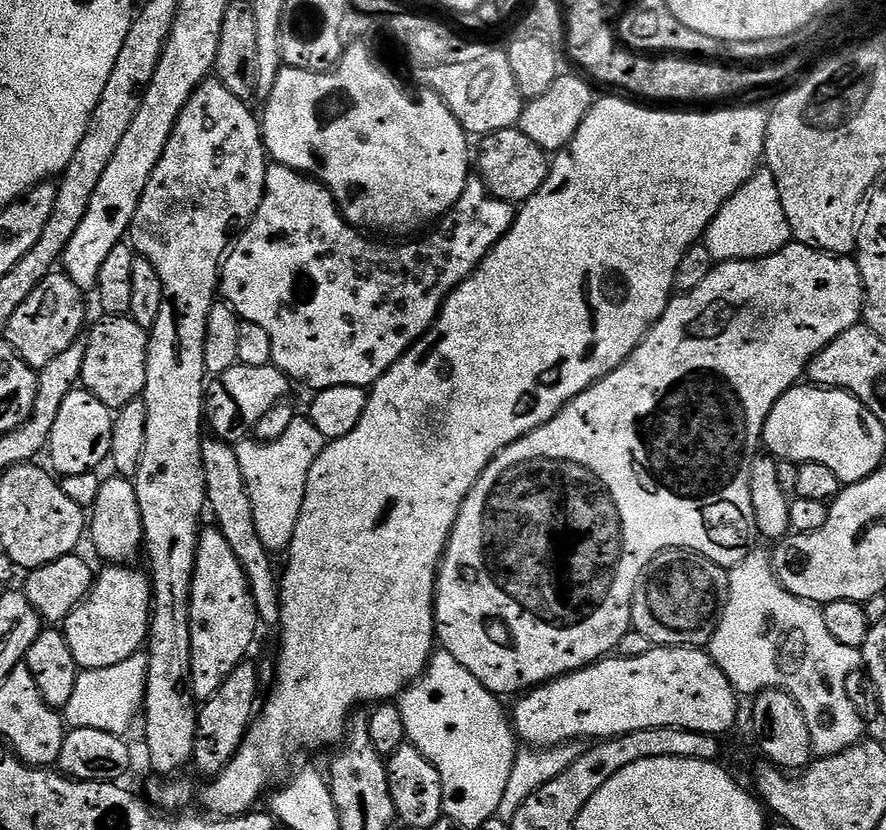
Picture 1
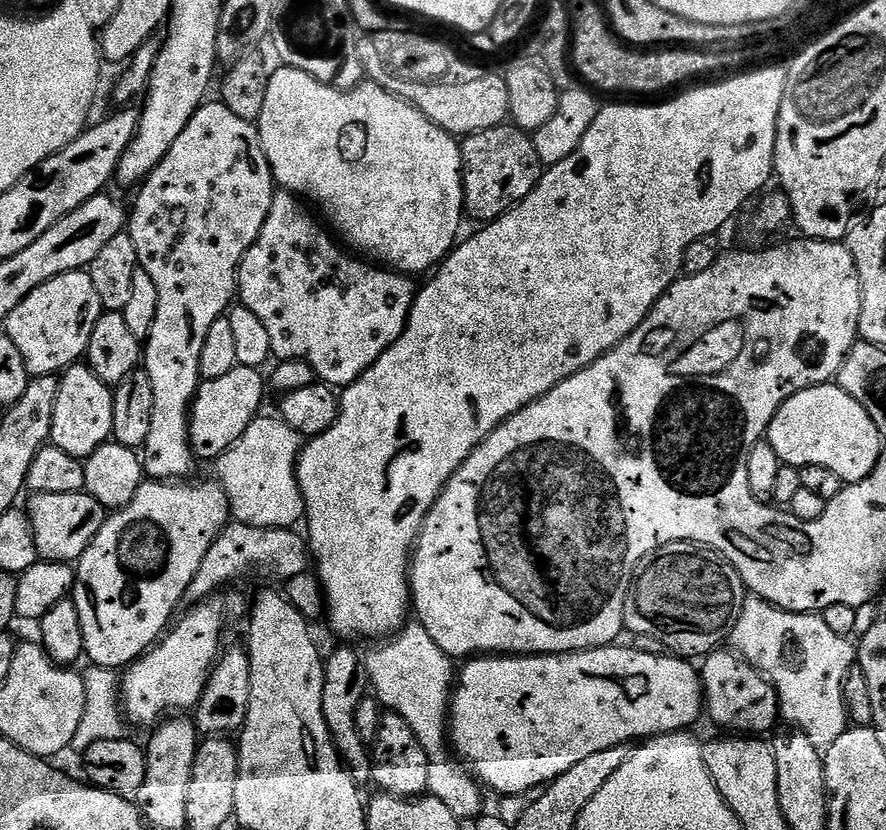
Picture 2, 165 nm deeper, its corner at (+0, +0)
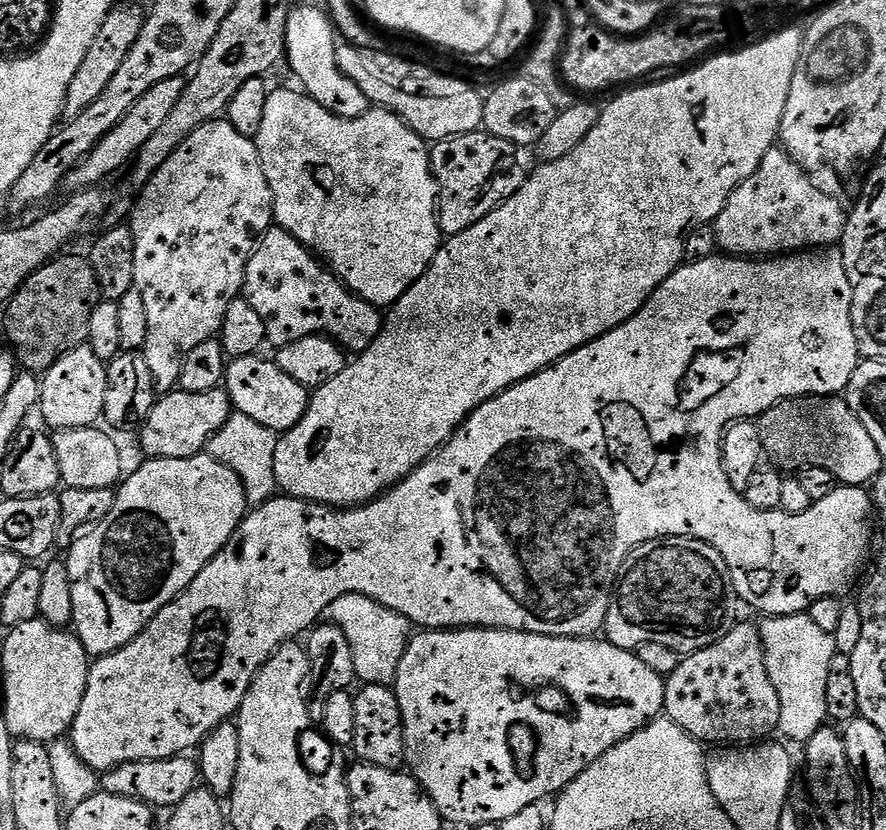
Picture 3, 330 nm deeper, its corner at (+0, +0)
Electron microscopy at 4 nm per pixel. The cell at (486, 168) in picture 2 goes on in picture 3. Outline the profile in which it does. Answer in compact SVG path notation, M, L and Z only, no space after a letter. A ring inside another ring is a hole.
M483 130L437 140L431 145L432 173L436 176L438 189L440 231L445 237L462 234L462 230L470 230L474 222L482 222L486 214L490 214L498 205L505 204L528 181L529 169L524 168L524 152L521 145L506 142L506 138L498 138Z

